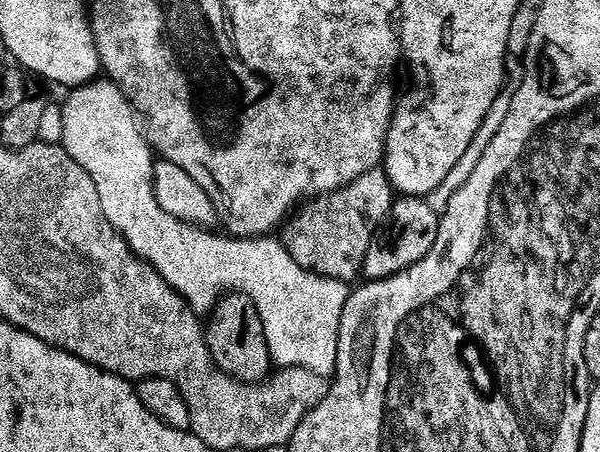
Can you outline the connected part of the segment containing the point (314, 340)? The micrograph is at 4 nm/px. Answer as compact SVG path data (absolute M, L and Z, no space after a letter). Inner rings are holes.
M107 78L97 79L91 84L85 84L82 88L77 88L71 93L72 96L64 104L64 117L61 118L60 124L64 127L64 140L62 139L62 147L68 151L68 156L74 158L74 162L78 162L78 166L82 166L82 170L86 170L86 174L90 174L90 178L94 178L94 186L98 186L98 199L102 202L102 210L106 210L106 218L110 222L110 226L114 226L114 230L118 230L120 235L124 237L127 244L138 245L138 255L141 260L145 260L147 264L154 270L158 270L158 274L162 274L162 278L166 278L166 282L178 295L180 295L197 316L204 318L211 313L216 304L228 295L229 292L241 292L244 296L248 296L254 302L254 306L258 310L258 314L262 318L262 326L268 333L268 345L272 351L272 362L277 369L281 368L305 368L306 370L314 370L314 374L322 374L331 377L336 370L338 362L338 342L340 341L340 323L342 322L342 310L348 301L349 285L343 280L331 280L325 276L315 276L312 272L307 272L302 266L298 266L298 262L294 262L294 258L290 258L290 254L284 249L283 243L276 238L240 238L236 243L236 256L228 256L228 240L227 235L215 236L215 231L205 230L196 227L194 224L187 224L178 218L174 218L170 214L166 214L166 210L162 210L162 206L158 206L158 198L154 194L154 182L152 181L152 170L154 167L154 152L150 147L149 141L146 139L145 133L136 125L138 121L137 113L131 104L128 103L128 97L124 95L122 89L118 85L112 83Z

